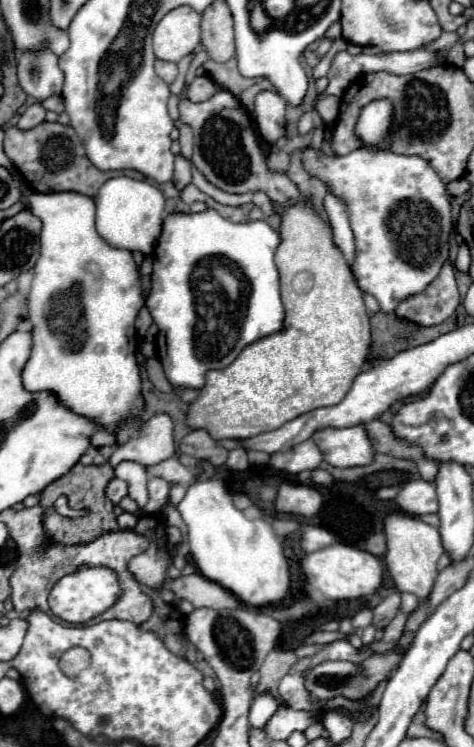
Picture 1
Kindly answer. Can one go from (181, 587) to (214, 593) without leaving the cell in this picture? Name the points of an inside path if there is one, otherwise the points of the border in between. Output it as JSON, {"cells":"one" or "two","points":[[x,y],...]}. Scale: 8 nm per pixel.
{"cells":"one","points":[[196,590]]}

